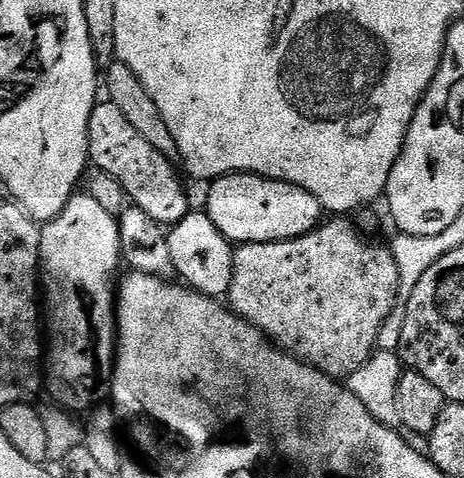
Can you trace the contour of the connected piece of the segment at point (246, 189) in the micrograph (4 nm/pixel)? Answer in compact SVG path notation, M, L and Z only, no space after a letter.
M227 173L211 182L207 189L208 217L224 238L237 246L301 237L322 221L320 204L310 191L285 181L259 177L257 173Z

